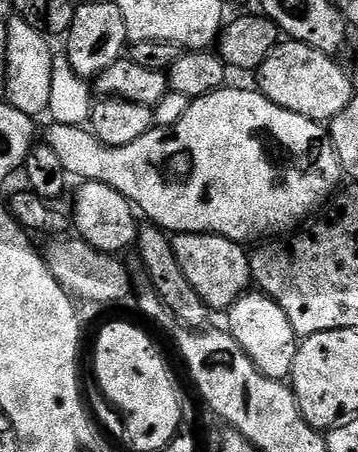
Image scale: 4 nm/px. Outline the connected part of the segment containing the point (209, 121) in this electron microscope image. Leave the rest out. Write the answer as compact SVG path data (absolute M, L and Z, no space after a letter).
M221 88L189 101L186 116L178 124L150 129L134 144L122 148L102 144L83 125L71 126L60 120L49 128L46 144L54 148L58 160L62 160L62 168L73 179L101 182L114 188L141 215L144 213L151 225L165 232L217 234L241 244L287 235L309 221L341 185L342 167L332 135L321 123L278 108L259 89L228 89Z

